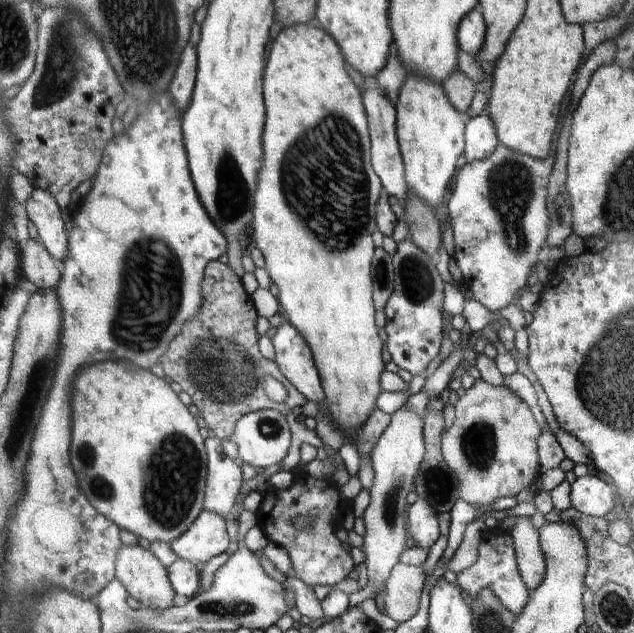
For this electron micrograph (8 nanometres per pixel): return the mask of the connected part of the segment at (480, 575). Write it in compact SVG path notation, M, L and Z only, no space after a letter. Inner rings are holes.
M498 527L483 530L476 563L458 573L457 580L458 587L472 598L478 597L483 590L492 591L500 603L514 615L520 615L531 600L531 592L519 572L518 555L515 553L511 533Z

